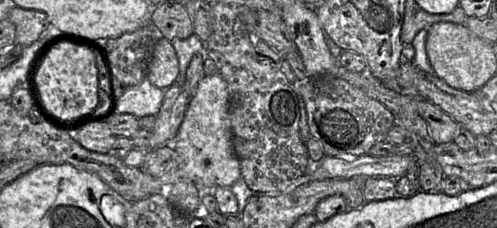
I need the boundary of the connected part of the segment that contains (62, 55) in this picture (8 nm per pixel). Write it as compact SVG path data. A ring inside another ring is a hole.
M67 42L56 45L42 63L36 83L45 107L60 118L71 119L94 110L99 91L95 50Z

